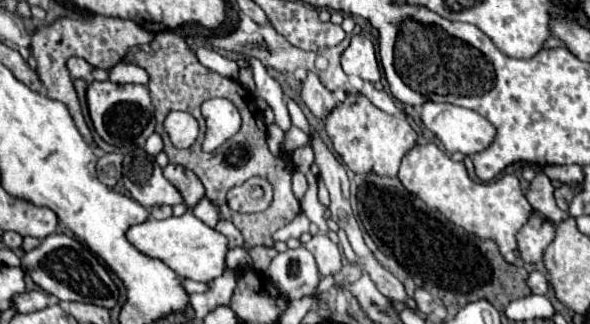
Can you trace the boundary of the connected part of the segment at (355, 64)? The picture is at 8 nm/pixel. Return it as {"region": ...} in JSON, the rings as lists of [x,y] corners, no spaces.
{"region":[[[353,36],[349,48],[341,56],[341,66],[345,74],[359,76],[367,82],[381,80],[381,70],[375,58],[375,46],[367,36]]]}

